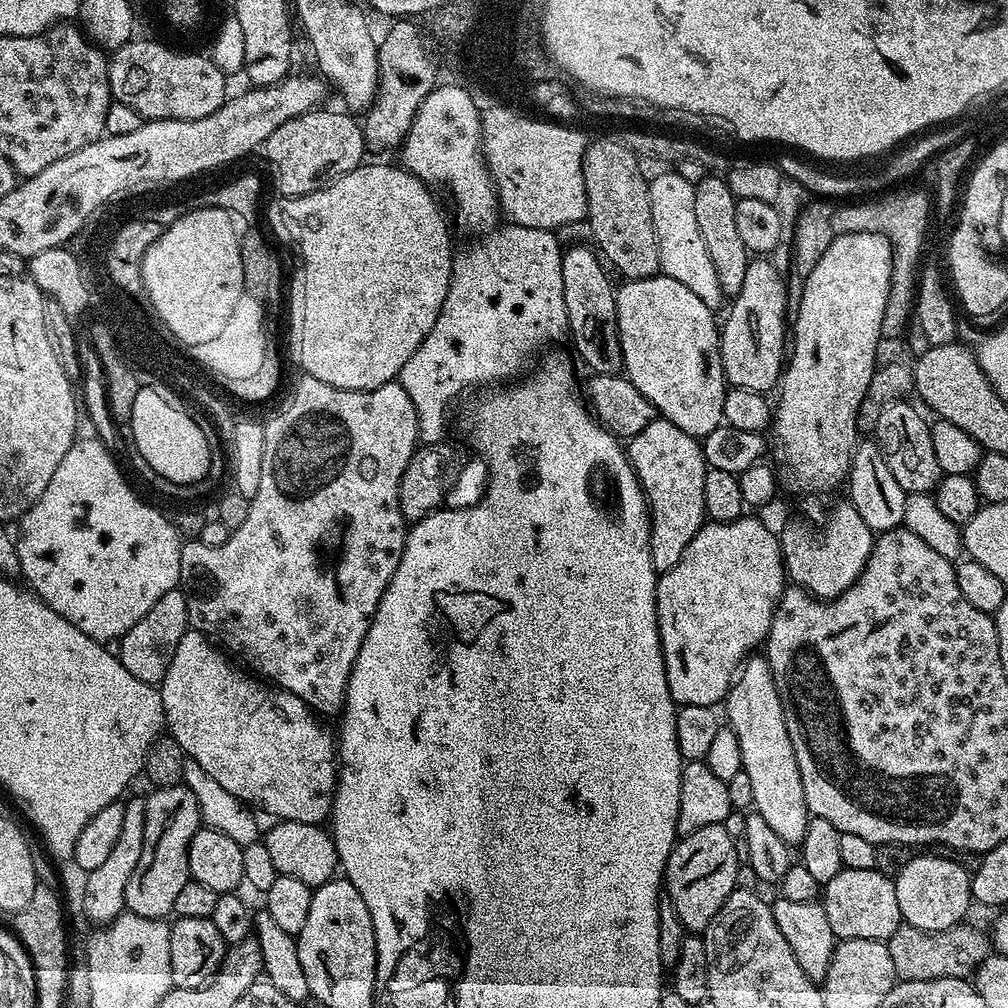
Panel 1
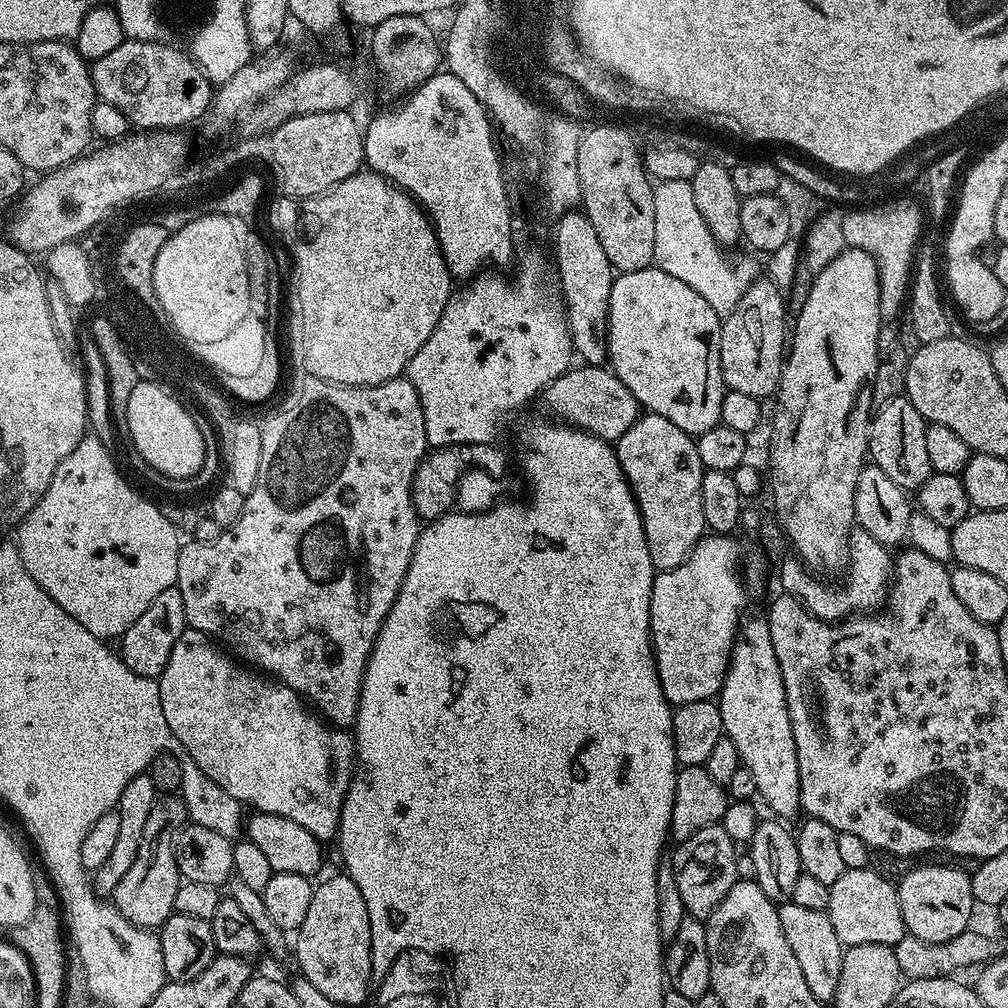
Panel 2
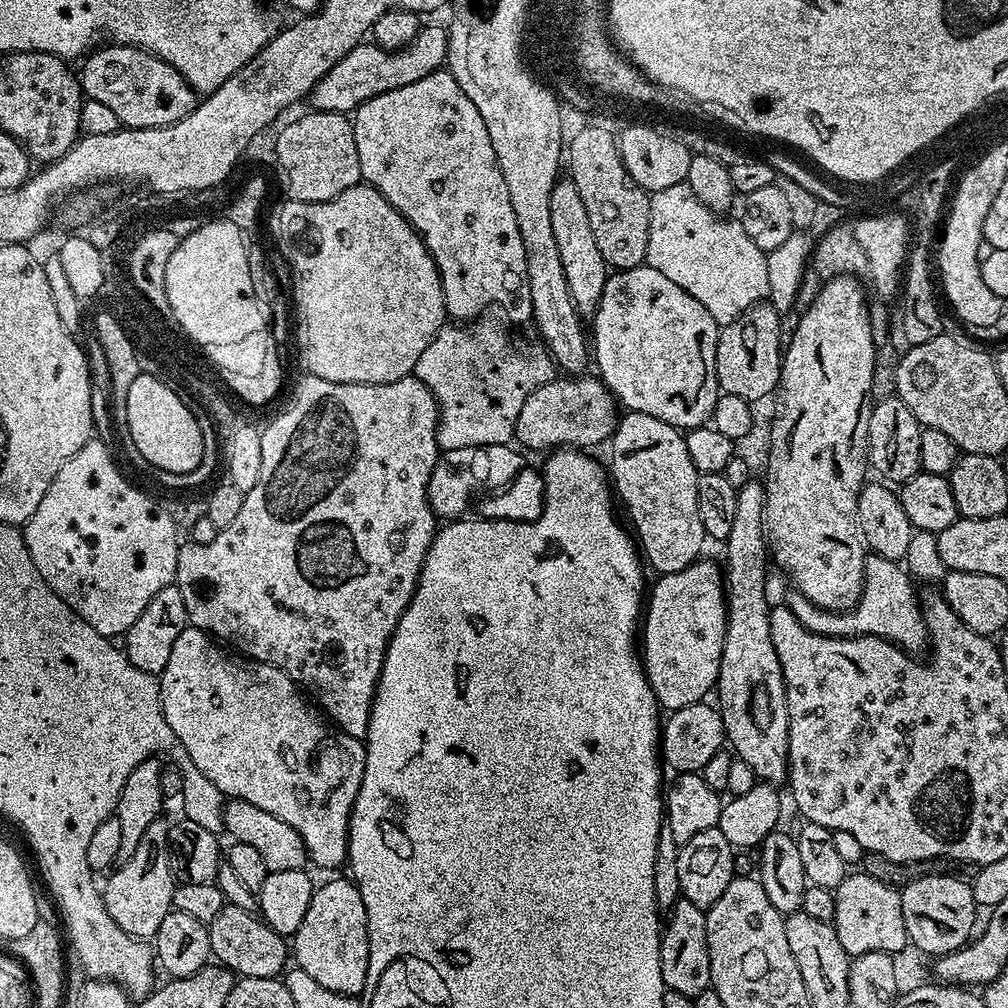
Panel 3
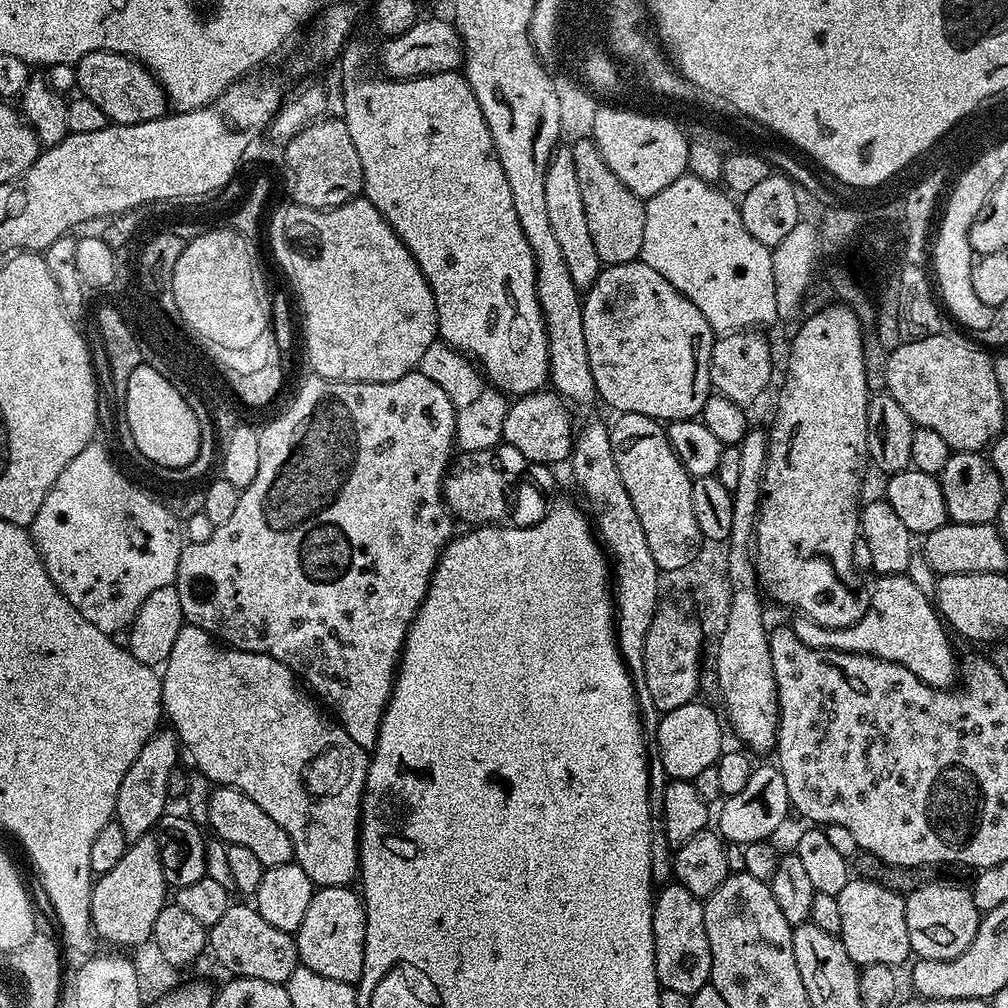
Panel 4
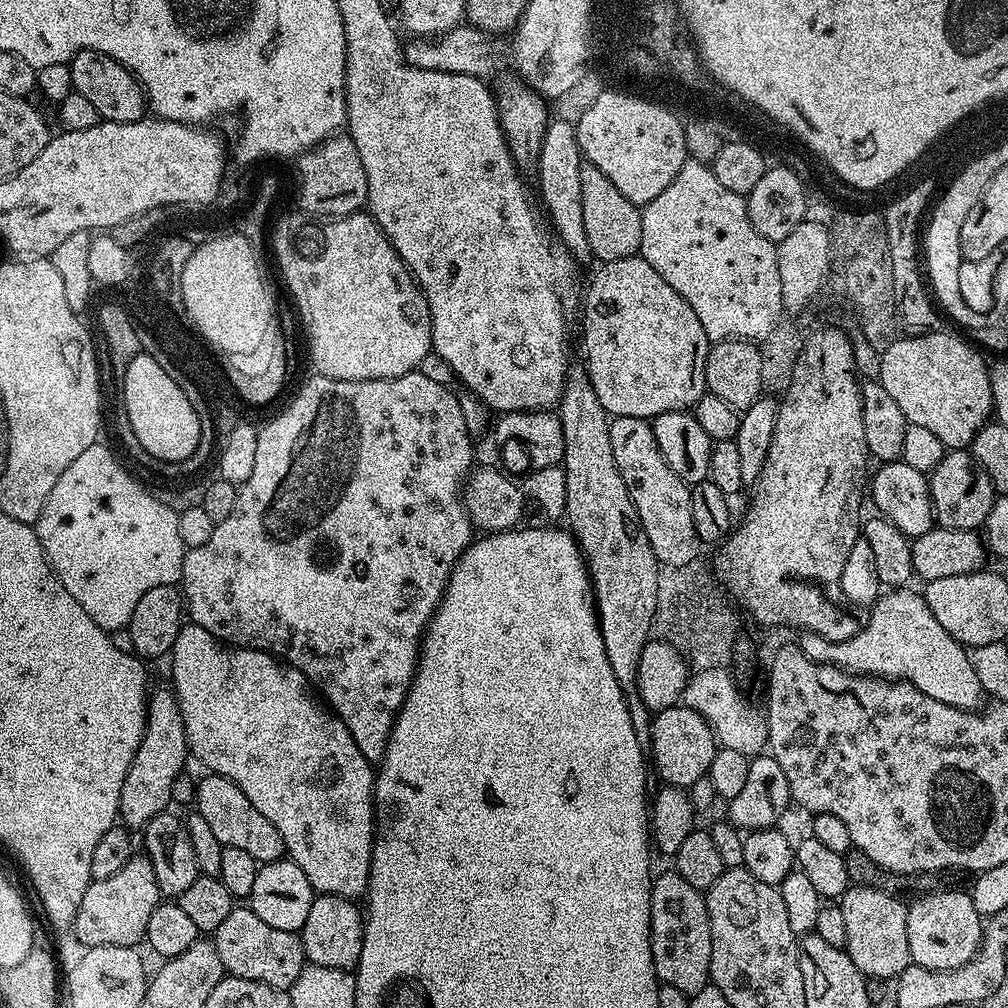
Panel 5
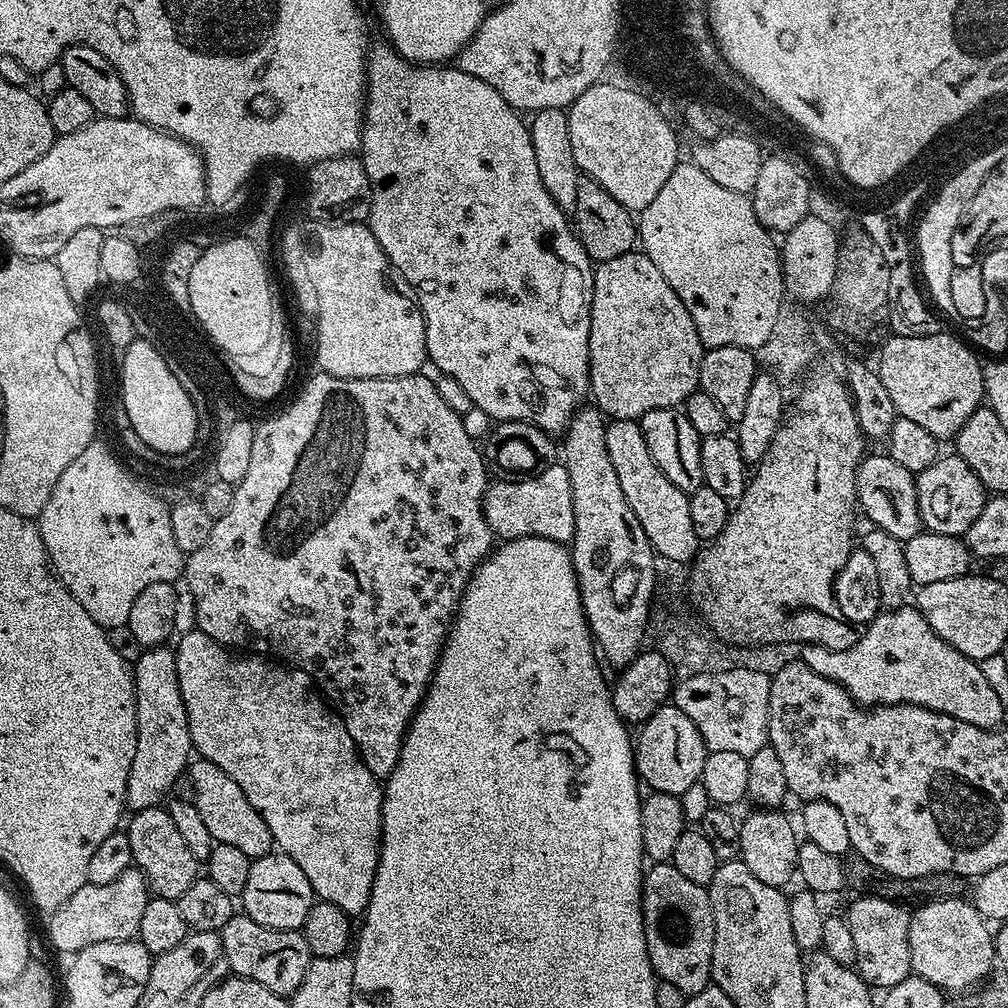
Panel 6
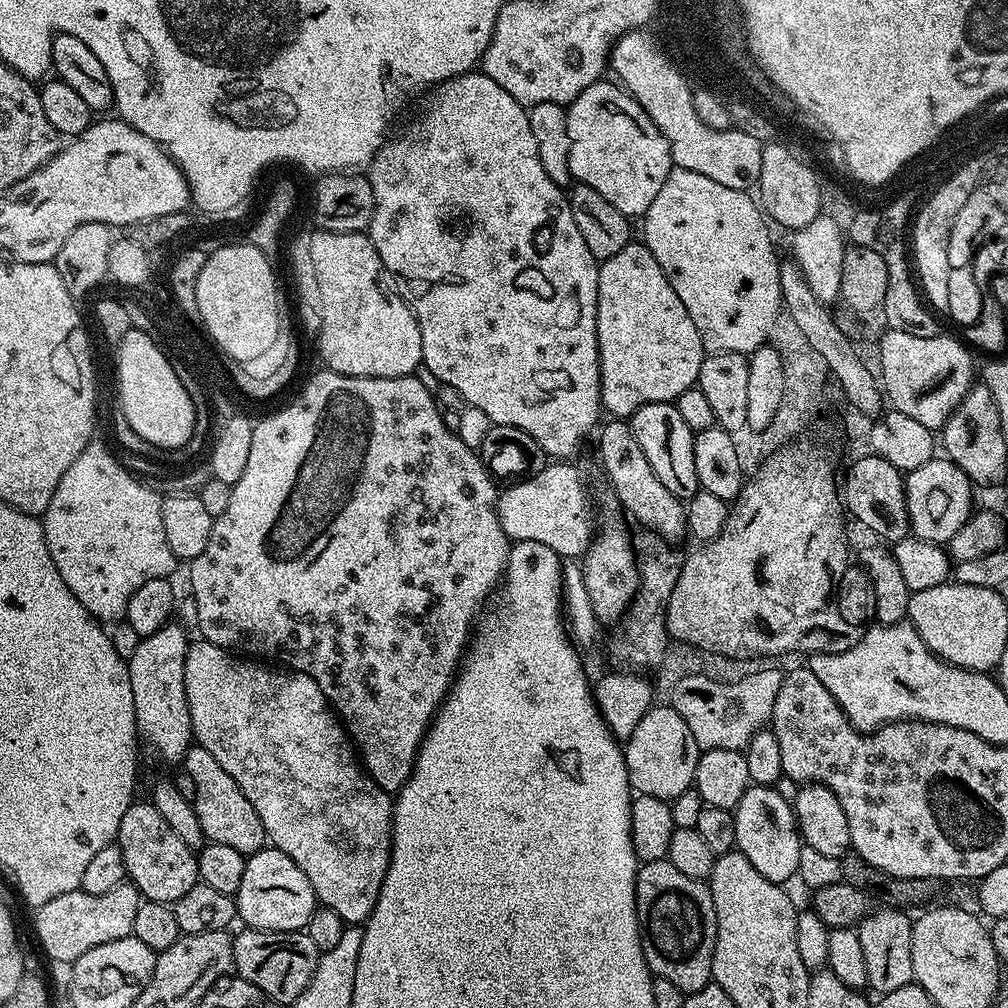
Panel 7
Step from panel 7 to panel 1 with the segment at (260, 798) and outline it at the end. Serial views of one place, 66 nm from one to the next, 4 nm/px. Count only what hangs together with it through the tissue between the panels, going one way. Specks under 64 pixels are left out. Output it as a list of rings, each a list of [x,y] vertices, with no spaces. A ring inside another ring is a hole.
[[[190,630],[186,634],[182,634],[182,642],[178,642],[178,650],[174,650],[174,658],[170,658],[170,670],[166,670],[166,678],[163,684],[159,685],[167,731],[172,739],[178,742],[178,746],[182,746],[187,759],[198,762],[198,766],[202,766],[202,770],[206,770],[206,774],[210,774],[210,778],[214,778],[214,782],[218,782],[218,786],[224,787],[225,790],[230,790],[230,794],[234,794],[234,798],[238,798],[242,803],[255,806],[261,813],[263,813],[262,811],[269,812],[270,815],[276,816],[272,818],[275,818],[277,821],[293,820],[294,822],[323,825],[332,814],[332,799],[336,793],[336,782],[338,779],[338,744],[334,739],[333,733],[331,736],[319,724],[321,721],[318,719],[317,713],[304,704],[302,698],[285,692],[282,688],[269,686],[267,683],[261,682],[255,675],[237,667],[223,651],[220,651],[220,653],[215,652],[215,650],[220,651],[214,647],[213,641],[209,637],[202,635],[201,632]]]

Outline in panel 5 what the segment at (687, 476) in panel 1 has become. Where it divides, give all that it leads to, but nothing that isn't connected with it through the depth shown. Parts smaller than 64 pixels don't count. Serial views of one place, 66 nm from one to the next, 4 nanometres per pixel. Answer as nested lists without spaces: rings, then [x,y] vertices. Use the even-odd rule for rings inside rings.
[[[617,416],[610,423],[609,434],[618,472],[638,510],[658,564],[686,566],[695,561],[702,545],[698,530],[694,530],[694,510],[690,510],[692,489],[670,470],[670,466],[666,466],[666,458],[662,458],[662,450],[658,450],[658,442],[654,442],[651,423],[633,416]]]

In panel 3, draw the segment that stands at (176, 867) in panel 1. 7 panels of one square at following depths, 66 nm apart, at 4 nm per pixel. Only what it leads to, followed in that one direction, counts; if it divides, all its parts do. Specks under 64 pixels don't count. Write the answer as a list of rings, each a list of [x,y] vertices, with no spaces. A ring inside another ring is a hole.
[[[164,818],[150,822],[150,826],[146,826],[146,834],[142,834],[142,839],[134,849],[134,854],[121,859],[111,869],[107,877],[109,880],[102,884],[104,905],[110,918],[114,918],[114,922],[126,934],[137,938],[155,937],[158,926],[162,926],[162,918],[173,911],[172,899],[178,881],[170,870],[168,825],[169,821]]]

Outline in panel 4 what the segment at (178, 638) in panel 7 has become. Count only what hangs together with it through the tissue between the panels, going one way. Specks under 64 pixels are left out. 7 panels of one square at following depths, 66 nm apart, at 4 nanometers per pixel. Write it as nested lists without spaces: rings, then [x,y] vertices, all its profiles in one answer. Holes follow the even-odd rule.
[[[158,730],[142,746],[142,754],[134,758],[134,766],[126,770],[126,778],[122,778],[122,786],[118,786],[118,798],[116,799],[115,820],[122,826],[128,841],[134,841],[149,835],[159,825],[160,820],[166,814],[164,808],[170,803],[168,787],[170,786],[170,774],[178,766],[176,760],[182,756],[182,745],[171,730]]]

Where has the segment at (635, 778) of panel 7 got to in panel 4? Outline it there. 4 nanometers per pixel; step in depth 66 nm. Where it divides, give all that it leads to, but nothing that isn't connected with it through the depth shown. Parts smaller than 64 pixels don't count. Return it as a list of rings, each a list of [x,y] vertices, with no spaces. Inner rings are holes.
[[[693,702],[691,704],[683,704],[682,706],[678,706],[674,710],[670,710],[669,712],[663,713],[660,717],[660,725],[658,726],[657,730],[657,738],[656,738],[656,744],[658,746],[658,754],[660,755],[660,758],[662,760],[662,765],[665,766],[665,774],[673,779],[673,780],[691,780],[695,781],[696,776],[698,774],[702,774],[702,770],[706,770],[707,768],[713,767],[715,765],[716,761],[720,759],[721,752],[725,751],[726,744],[724,744],[724,732],[722,729],[720,729],[720,720],[721,717],[718,715],[716,717],[716,712],[712,708],[707,708],[706,705],[700,704],[701,702]]]

